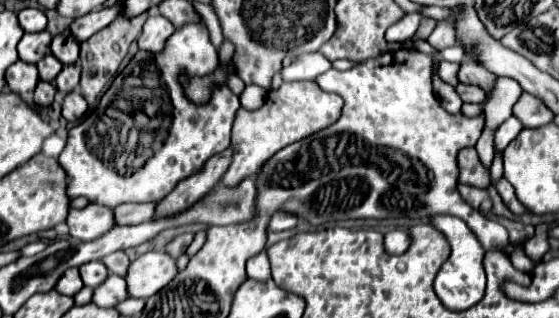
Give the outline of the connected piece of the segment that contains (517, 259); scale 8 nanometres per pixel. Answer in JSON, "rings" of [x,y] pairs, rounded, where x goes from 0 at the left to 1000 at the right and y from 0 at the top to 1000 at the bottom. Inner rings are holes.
{"rings":[[[925,780],[911,811],[914,811],[914,830],[918,830],[925,849],[936,849],[936,855],[950,855],[953,836],[957,836],[957,830],[939,805],[939,792],[936,792],[932,780]]]}

